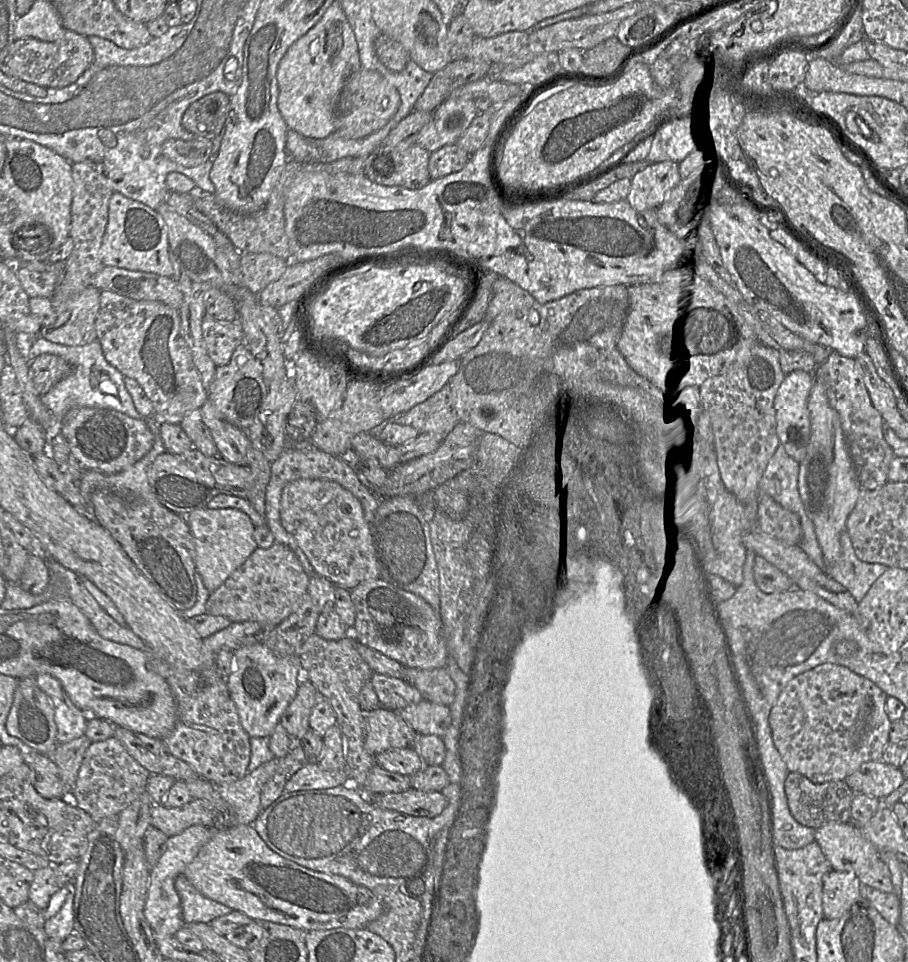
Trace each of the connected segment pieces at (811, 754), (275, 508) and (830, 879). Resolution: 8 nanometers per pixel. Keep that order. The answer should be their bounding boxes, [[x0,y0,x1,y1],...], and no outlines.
[[769,663,892,783],[266,445,380,577],[822,870,862,918]]

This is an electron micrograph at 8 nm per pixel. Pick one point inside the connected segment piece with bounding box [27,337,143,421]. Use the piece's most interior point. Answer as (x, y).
(89, 385)

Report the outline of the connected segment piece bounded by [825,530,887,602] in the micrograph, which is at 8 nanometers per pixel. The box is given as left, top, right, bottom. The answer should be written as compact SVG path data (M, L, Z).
M848 532L840 534L841 556L831 565L826 565L826 572L842 584L859 602L873 582L886 571L881 563L869 563L857 558Z

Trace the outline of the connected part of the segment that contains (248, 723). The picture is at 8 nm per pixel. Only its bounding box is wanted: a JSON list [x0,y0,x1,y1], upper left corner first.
[225,643,301,738]

